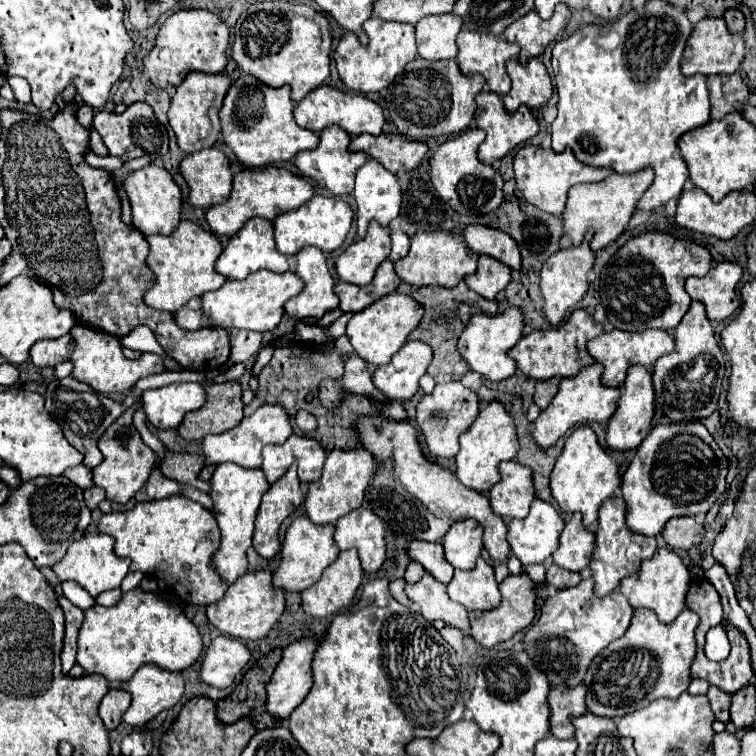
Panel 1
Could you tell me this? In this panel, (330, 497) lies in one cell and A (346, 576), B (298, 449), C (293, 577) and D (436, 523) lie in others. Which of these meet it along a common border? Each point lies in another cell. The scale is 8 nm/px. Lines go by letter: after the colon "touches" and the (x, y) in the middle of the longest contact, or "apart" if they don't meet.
A: apart
B: touches (321, 470)
C: touches (317, 523)
D: touches (373, 470)

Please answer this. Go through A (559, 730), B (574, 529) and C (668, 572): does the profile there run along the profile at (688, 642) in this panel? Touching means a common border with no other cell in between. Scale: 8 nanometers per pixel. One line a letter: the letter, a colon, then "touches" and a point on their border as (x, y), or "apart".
A: touches (584, 696)
B: apart
C: touches (657, 616)

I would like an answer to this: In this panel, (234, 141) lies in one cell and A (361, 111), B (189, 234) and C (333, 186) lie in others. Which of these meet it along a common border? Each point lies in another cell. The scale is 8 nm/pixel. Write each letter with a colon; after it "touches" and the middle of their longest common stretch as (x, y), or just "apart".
A: touches (299, 124)
B: apart
C: touches (309, 149)

